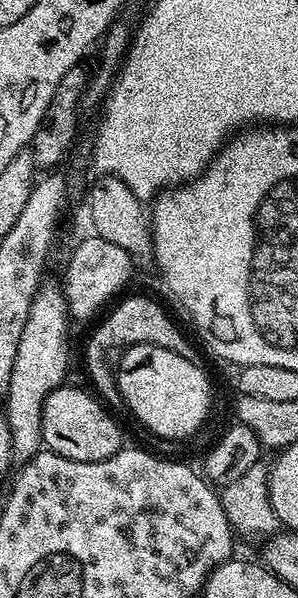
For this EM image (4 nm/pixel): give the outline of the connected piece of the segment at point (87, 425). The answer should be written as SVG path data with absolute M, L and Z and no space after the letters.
M62 386L53 389L41 401L42 443L50 451L77 462L97 462L109 458L114 452L118 452L124 443L114 418L106 412L108 409L90 391L88 392Z

